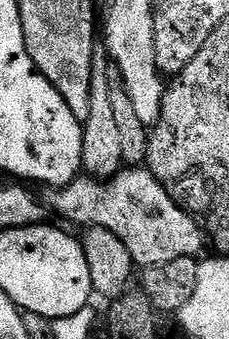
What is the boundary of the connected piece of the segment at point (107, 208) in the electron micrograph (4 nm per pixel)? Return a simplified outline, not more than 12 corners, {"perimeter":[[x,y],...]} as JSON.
{"perimeter":[[146,168],[46,191],[52,215],[105,228],[136,267],[195,258],[198,218]]}

